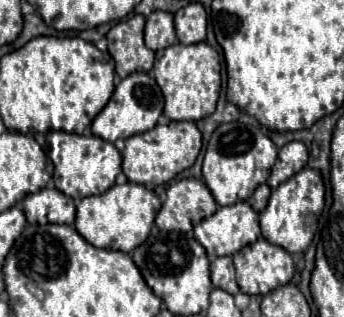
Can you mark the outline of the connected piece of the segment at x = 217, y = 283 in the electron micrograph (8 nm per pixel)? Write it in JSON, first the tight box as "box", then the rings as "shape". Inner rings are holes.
{"box":[209,256,239,294],"shape":[[[229,256],[215,258],[215,262],[211,262],[209,270],[211,270],[213,288],[221,288],[221,290],[225,290],[229,294],[239,292],[239,286],[235,282],[235,268],[233,268],[233,262],[231,262]]]}

